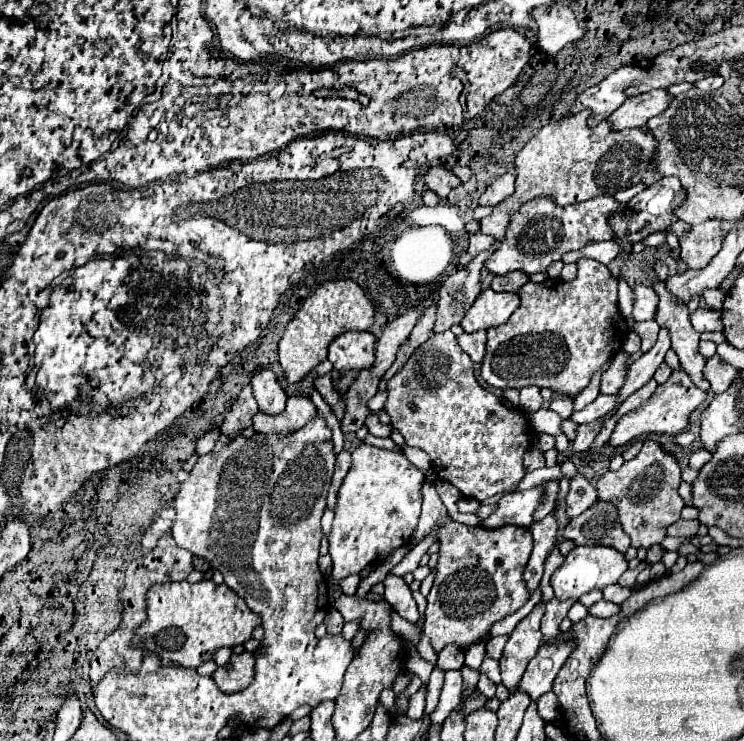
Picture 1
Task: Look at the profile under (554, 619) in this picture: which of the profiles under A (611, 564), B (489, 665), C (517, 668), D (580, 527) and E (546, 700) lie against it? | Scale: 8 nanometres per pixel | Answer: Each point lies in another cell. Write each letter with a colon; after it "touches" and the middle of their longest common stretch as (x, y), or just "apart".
A: touches (564, 599)
B: apart
C: touches (540, 623)
D: apart
E: apart

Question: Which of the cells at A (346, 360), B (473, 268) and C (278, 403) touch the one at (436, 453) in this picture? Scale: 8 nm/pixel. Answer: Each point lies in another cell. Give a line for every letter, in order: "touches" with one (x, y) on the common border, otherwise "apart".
A: apart
B: touches (441, 331)
C: apart

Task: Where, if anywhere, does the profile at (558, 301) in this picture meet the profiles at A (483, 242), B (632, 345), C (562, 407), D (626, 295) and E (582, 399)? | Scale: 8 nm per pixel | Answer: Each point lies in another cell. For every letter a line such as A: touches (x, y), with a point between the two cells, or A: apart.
A: apart
B: touches (624, 341)
C: touches (564, 396)
D: touches (617, 300)
E: touches (593, 374)

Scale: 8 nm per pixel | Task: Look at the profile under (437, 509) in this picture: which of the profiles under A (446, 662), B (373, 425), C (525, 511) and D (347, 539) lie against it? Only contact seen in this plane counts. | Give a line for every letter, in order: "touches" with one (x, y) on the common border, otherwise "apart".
A: touches (451, 643)
B: apart
C: touches (504, 525)
D: touches (422, 501)

